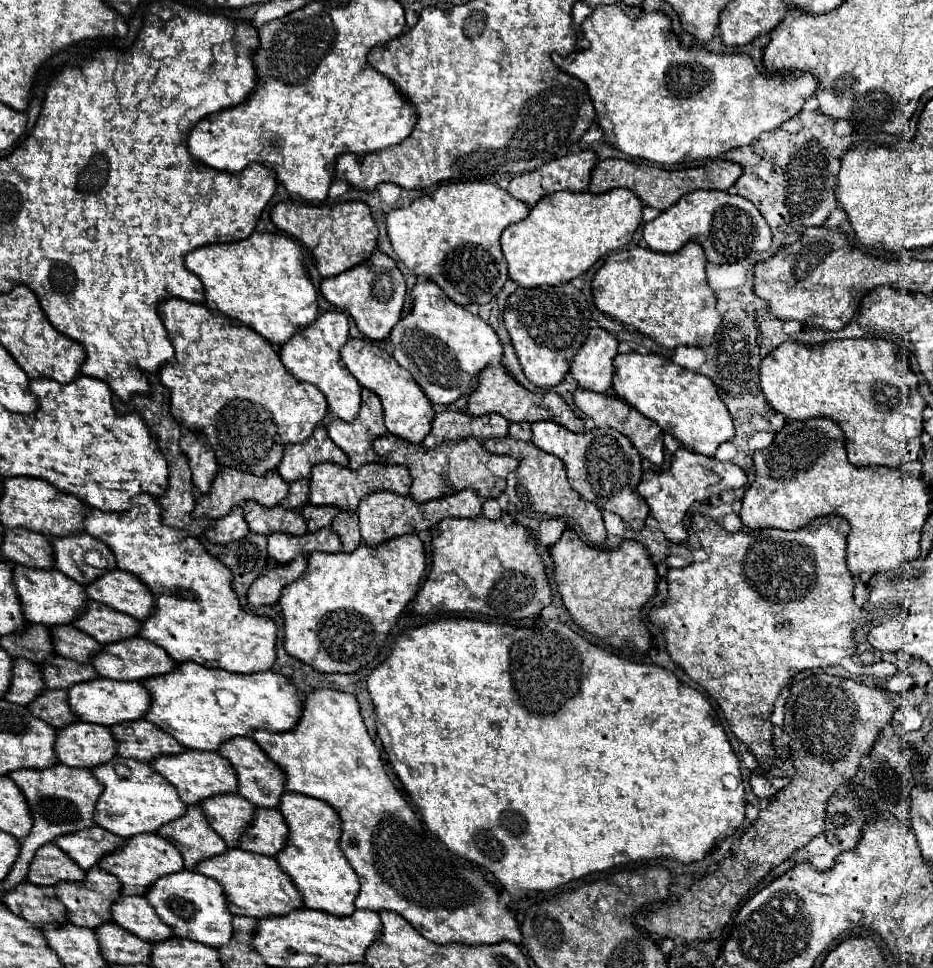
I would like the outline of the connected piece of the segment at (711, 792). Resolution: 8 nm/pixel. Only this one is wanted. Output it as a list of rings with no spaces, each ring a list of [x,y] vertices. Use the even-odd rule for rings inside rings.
[[[438,618],[438,620],[432,620],[430,624],[422,624],[422,626],[416,626],[416,628],[410,628],[406,630],[402,636],[398,636],[390,648],[390,656],[376,668],[372,670],[372,674],[368,676],[368,692],[372,696],[372,702],[374,702],[374,710],[376,710],[376,730],[380,734],[380,740],[382,740],[382,746],[384,750],[388,752],[388,758],[390,758],[390,764],[392,768],[396,770],[396,776],[400,778],[402,786],[406,788],[406,792],[410,794],[410,798],[416,802],[416,806],[420,808],[420,814],[426,822],[426,826],[458,856],[466,858],[466,860],[472,860],[474,864],[478,864],[480,868],[484,868],[486,872],[492,872],[494,878],[500,882],[502,888],[506,888],[510,894],[514,894],[516,898],[520,896],[526,896],[530,890],[536,890],[536,892],[546,892],[546,890],[552,890],[552,888],[558,888],[562,884],[568,884],[572,880],[578,880],[590,872],[602,872],[602,870],[608,870],[612,866],[620,866],[620,864],[626,864],[626,862],[632,862],[632,860],[652,860],[656,856],[666,856],[666,858],[672,858],[672,860],[678,860],[682,864],[690,864],[690,862],[696,862],[696,860],[702,860],[722,838],[728,838],[736,832],[736,828],[742,826],[744,822],[744,808],[746,808],[746,802],[744,802],[744,784],[742,784],[742,774],[740,774],[740,760],[736,760],[736,754],[728,742],[728,736],[714,712],[712,716],[712,706],[708,702],[708,698],[698,692],[696,688],[690,688],[688,684],[682,684],[670,670],[662,668],[662,666],[656,666],[656,664],[638,664],[638,662],[630,662],[630,660],[624,660],[624,658],[618,658],[616,654],[588,642],[584,636],[576,634],[570,626],[562,624],[560,620],[544,620],[542,624],[538,624],[538,628],[530,626],[530,628],[518,628],[518,626],[510,626],[510,624],[490,624],[490,622],[482,622],[482,620],[472,620],[472,618]],[[546,662],[552,662],[552,674],[554,678],[550,676],[550,668],[546,668]]]

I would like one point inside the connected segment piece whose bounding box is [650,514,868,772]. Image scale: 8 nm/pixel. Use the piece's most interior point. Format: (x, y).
(766, 604)

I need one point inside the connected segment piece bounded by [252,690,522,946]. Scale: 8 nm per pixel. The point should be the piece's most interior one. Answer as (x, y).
(329, 755)

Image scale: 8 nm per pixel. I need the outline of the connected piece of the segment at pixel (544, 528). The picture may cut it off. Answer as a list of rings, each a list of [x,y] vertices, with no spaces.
[[[562,518],[542,520],[540,522],[540,542],[544,546],[552,546],[562,536],[564,530],[566,530],[566,522]]]

